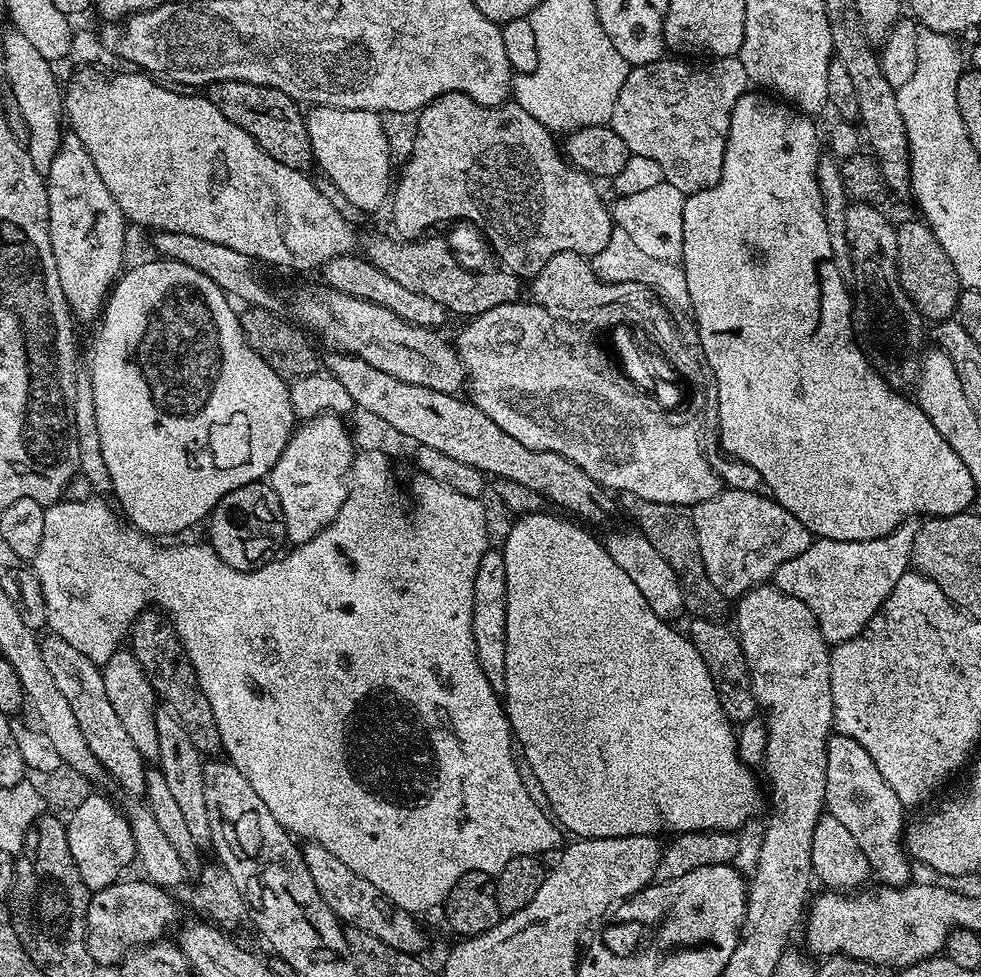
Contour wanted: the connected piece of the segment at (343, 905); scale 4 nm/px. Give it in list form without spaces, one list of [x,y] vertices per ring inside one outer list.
[[[305,843],[302,848],[303,858],[306,868],[314,878],[314,884],[318,888],[322,899],[330,906],[337,918],[345,925],[351,926],[357,932],[374,934],[374,938],[382,938],[386,946],[394,946],[394,950],[399,952],[411,952],[420,954],[425,951],[424,932],[420,929],[420,924],[415,915],[397,908],[396,905],[389,902],[371,882],[366,882],[346,862],[338,862],[330,850],[321,844]]]

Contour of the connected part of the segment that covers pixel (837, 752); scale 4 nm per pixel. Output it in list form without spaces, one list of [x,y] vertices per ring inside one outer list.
[[[839,734],[828,737],[826,750],[826,790],[824,803],[827,815],[838,818],[850,835],[862,846],[862,854],[870,862],[875,879],[890,888],[903,888],[913,879],[910,857],[904,846],[904,812],[906,805],[890,790],[890,782],[878,774],[874,758],[854,742]]]

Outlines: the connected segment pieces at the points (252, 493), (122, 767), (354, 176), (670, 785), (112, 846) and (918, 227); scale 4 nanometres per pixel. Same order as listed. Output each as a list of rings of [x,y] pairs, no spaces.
[[[268,482],[247,484],[226,494],[216,503],[206,527],[207,539],[218,558],[222,558],[226,566],[243,572],[252,572],[270,563],[286,544],[282,506],[278,502],[278,494],[274,494]]]
[[[55,634],[43,637],[40,640],[40,649],[42,659],[46,661],[46,670],[50,670],[59,692],[66,698],[66,703],[73,708],[74,718],[78,718],[78,726],[86,737],[86,744],[90,746],[94,758],[98,758],[98,762],[109,777],[112,775],[126,791],[132,792],[128,794],[143,793],[146,761],[142,758],[142,754],[138,754],[130,734],[126,734],[114,706],[110,706],[101,665],[90,662],[86,654],[74,650],[70,642]]]
[[[317,104],[306,112],[308,122],[308,141],[312,147],[312,159],[315,167],[321,168],[328,175],[328,180],[353,204],[364,212],[372,212],[375,208],[385,207],[390,196],[390,176],[388,171],[392,164],[388,161],[388,136],[384,133],[381,113],[370,110],[346,110],[334,106]]]
[[[547,510],[525,512],[513,520],[516,521],[502,545],[506,564],[506,686],[502,693],[502,703],[515,743],[522,753],[523,763],[526,768],[528,763],[527,771],[530,776],[532,771],[533,778],[540,783],[545,796],[543,799],[546,804],[548,799],[547,807],[557,825],[565,833],[573,832],[573,837],[581,840],[656,836],[660,832],[683,834],[740,830],[755,814],[760,792],[752,777],[753,769],[740,760],[734,725],[722,710],[720,695],[710,678],[710,670],[706,670],[706,662],[702,662],[702,654],[694,650],[691,640],[683,631],[675,632],[669,621],[658,618],[658,614],[650,610],[650,602],[646,602],[646,598],[642,598],[638,591],[638,586],[630,582],[630,574],[626,574],[626,570],[622,570],[622,566],[610,558],[607,547],[601,541],[599,544],[587,532],[587,527],[571,519],[568,521],[560,516],[551,516]]]
[[[97,794],[88,795],[72,816],[67,817],[68,841],[70,842],[70,854],[74,854],[74,862],[78,866],[78,874],[82,874],[82,882],[92,892],[102,890],[106,886],[115,884],[125,875],[124,867],[136,860],[136,847],[134,846],[134,834],[128,825],[128,818],[119,807],[115,808],[104,796]]]
[[[915,219],[908,220],[905,224],[902,222],[896,224],[898,238],[896,265],[900,271],[900,285],[925,321],[939,322],[949,319],[955,313],[962,285],[958,278],[958,270],[954,270],[954,262],[946,258],[946,250],[942,250],[931,228],[924,223],[923,219]]]

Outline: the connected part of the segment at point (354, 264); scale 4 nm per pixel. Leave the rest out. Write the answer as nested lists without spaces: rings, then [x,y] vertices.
[[[363,255],[331,256],[322,265],[323,272],[323,283],[327,287],[342,290],[342,294],[350,294],[354,298],[362,298],[366,302],[374,302],[378,306],[398,314],[411,324],[436,330],[441,327],[439,324],[446,319],[444,308],[438,302],[434,302],[434,298],[426,298],[426,294],[414,294],[414,290],[406,290],[406,286],[394,282],[394,278],[390,278],[390,274],[382,274],[382,270],[375,268]]]

